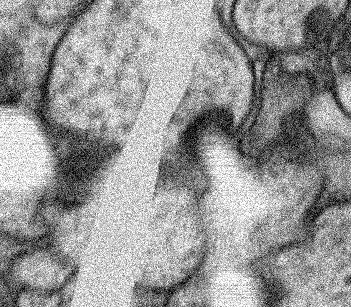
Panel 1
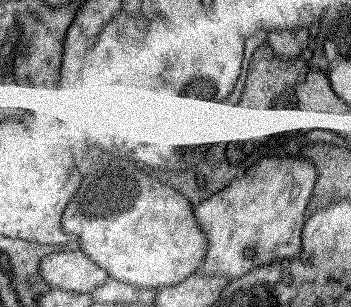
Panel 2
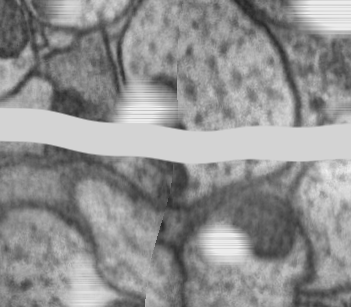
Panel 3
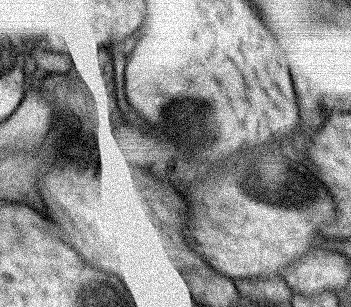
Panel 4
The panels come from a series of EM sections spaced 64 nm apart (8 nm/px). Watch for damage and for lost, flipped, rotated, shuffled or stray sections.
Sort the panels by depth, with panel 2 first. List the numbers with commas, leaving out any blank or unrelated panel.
2, 1, 4, 3

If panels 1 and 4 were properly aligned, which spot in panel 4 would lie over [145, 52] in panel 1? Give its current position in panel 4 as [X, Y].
[208, 50]

